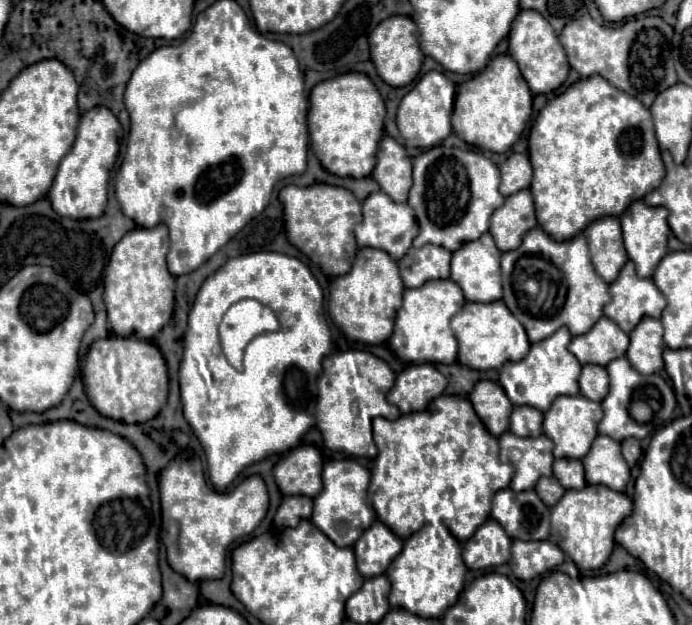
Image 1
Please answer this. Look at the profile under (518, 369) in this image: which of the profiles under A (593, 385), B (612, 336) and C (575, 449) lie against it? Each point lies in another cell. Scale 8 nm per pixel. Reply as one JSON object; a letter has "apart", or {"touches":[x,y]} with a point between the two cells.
{"A":{"touches":[578,379]},"B":{"touches":[572,352]},"C":{"touches":[559,396]}}

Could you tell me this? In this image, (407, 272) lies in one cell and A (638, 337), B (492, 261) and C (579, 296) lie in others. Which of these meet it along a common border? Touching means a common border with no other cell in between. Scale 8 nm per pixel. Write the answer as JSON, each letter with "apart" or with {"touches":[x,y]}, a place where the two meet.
{"A":"apart","B":{"touches":[449,265]},"C":"apart"}

